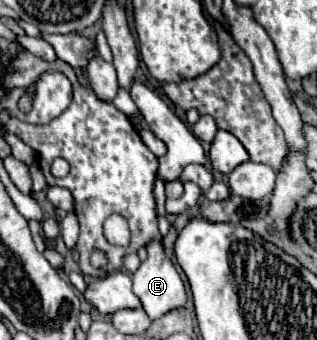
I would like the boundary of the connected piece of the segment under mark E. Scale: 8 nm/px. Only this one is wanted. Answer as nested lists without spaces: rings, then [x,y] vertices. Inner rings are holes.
[[[154,239],[154,241],[148,243],[146,249],[148,249],[146,261],[142,261],[138,271],[132,275],[132,281],[134,281],[134,289],[132,291],[140,299],[142,309],[148,313],[148,317],[150,319],[158,319],[158,317],[166,315],[168,311],[186,305],[186,289],[184,289],[184,283],[182,283],[178,271],[174,269],[172,261],[164,255],[162,241]]]

